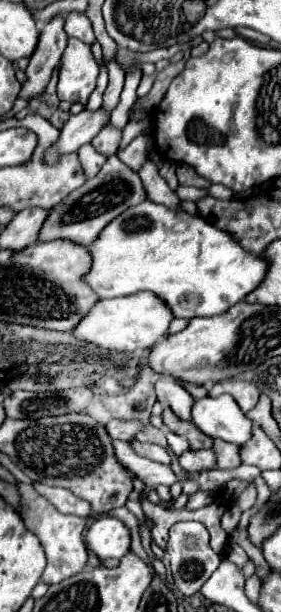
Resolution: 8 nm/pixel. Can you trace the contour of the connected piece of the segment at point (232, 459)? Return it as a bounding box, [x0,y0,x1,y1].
[214,438,240,468]

